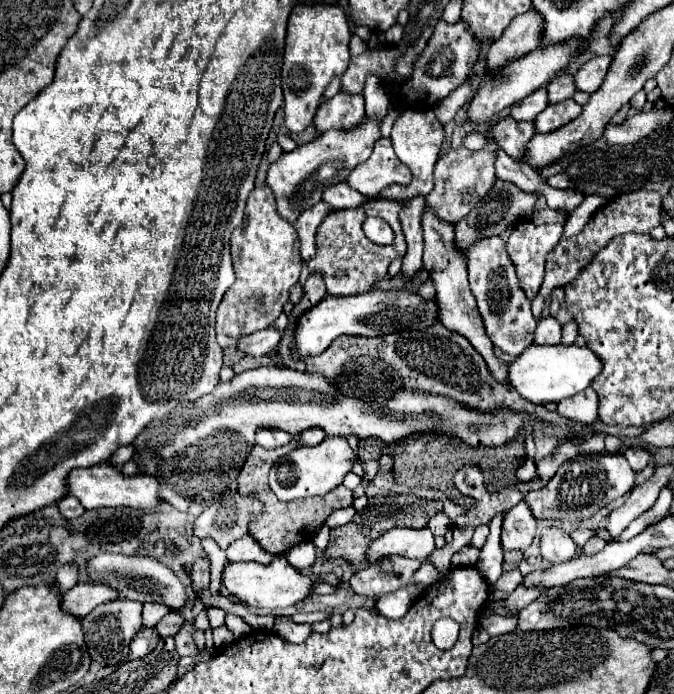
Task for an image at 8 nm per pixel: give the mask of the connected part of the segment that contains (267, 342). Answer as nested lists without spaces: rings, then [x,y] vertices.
[[[264,328],[260,332],[254,332],[252,336],[246,336],[244,340],[240,340],[240,344],[236,344],[236,350],[240,350],[244,356],[250,358],[258,358],[264,354],[270,354],[278,342],[280,342],[282,334],[274,328]]]

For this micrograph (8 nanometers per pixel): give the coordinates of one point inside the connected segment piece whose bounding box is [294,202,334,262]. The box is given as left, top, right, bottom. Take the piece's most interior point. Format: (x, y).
(307, 224)

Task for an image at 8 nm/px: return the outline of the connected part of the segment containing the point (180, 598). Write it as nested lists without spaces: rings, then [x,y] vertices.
[[[98,554],[88,562],[90,582],[106,584],[118,590],[120,598],[138,600],[138,602],[164,602],[168,608],[180,608],[186,604],[188,594],[180,580],[174,576],[170,568],[166,568],[156,558],[142,558],[142,556],[124,556],[124,554]]]

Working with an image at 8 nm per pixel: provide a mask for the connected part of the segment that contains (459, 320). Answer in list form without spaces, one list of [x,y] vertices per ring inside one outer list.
[[[426,206],[422,212],[422,234],[424,234],[424,270],[430,272],[432,282],[436,286],[436,292],[438,292],[436,300],[440,304],[440,322],[448,330],[454,330],[454,332],[462,334],[464,338],[468,338],[468,342],[484,356],[492,374],[500,382],[508,382],[508,364],[500,362],[494,356],[492,342],[484,332],[484,324],[482,324],[482,318],[478,314],[478,308],[476,308],[476,300],[468,288],[466,264],[464,264],[462,254],[456,252],[456,246],[454,246],[454,226],[444,224],[444,220],[440,220],[436,214],[432,214],[432,210]]]

